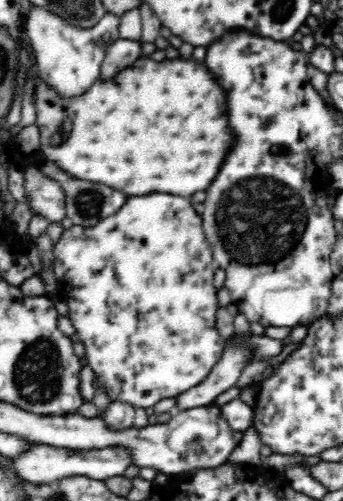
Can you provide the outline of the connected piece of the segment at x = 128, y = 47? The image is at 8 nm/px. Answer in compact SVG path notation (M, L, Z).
M119 39L108 47L108 53L105 55L101 65L100 76L101 82L113 79L121 69L127 69L133 65L133 61L138 61L143 57L141 44L129 39Z

